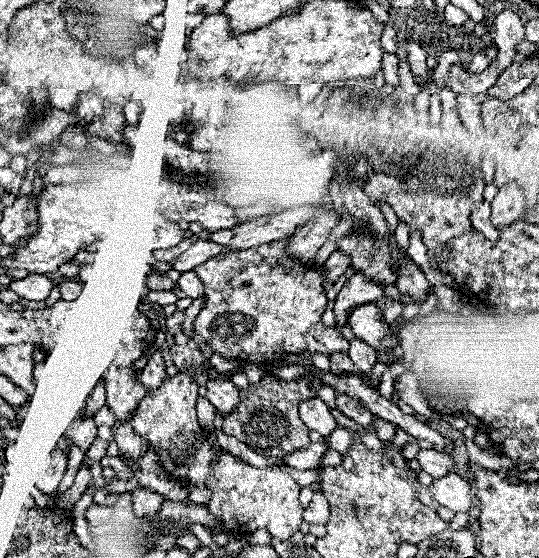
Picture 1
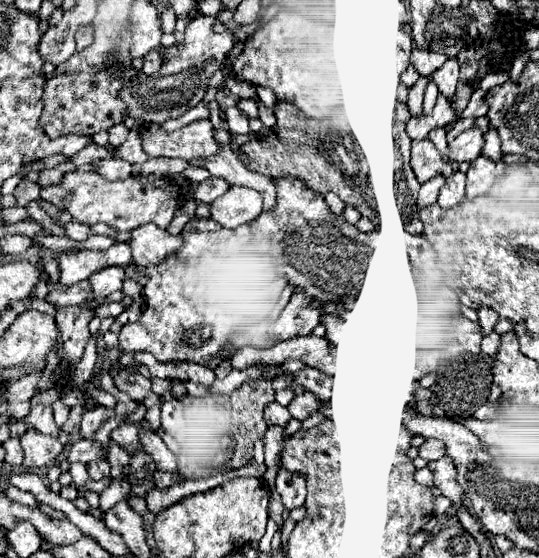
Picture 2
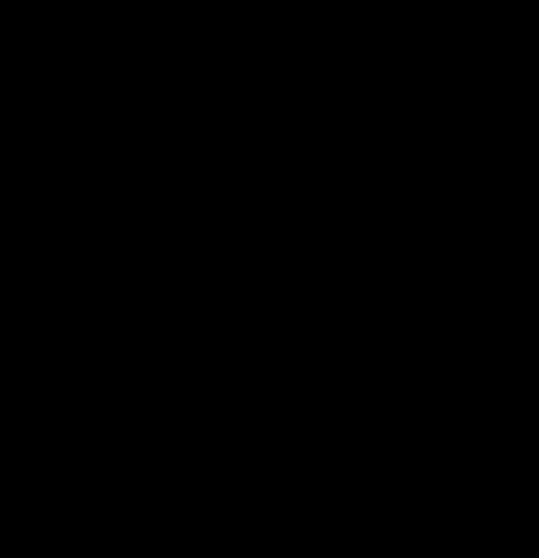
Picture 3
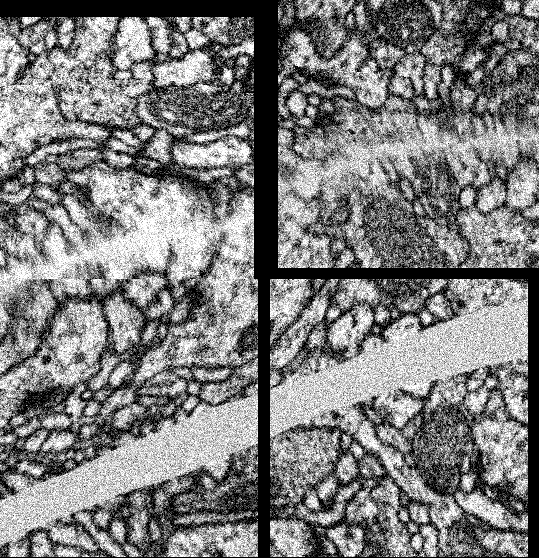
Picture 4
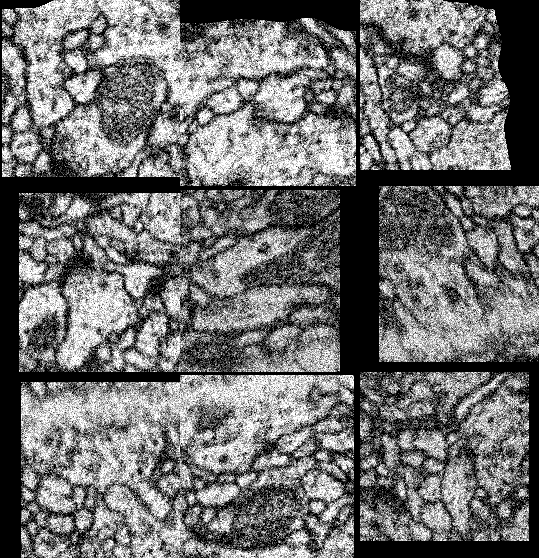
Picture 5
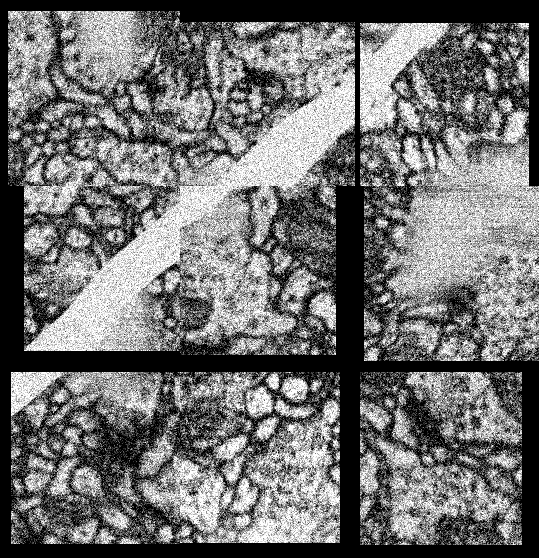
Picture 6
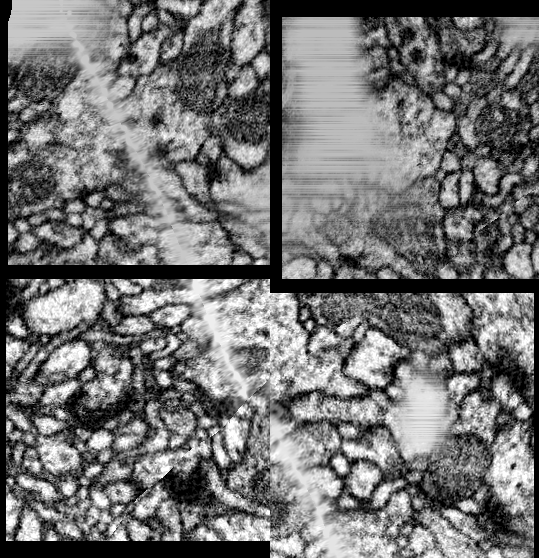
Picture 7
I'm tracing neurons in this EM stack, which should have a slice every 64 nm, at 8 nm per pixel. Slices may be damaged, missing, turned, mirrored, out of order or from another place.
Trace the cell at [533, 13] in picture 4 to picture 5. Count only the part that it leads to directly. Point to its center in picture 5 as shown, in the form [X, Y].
[494, 92]

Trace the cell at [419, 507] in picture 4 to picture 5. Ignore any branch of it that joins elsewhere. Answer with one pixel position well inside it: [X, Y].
[430, 490]

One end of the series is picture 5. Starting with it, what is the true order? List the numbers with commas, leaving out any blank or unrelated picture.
5, 1, 6, 7, 2, 4

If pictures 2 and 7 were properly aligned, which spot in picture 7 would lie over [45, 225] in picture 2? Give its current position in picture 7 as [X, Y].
[109, 258]

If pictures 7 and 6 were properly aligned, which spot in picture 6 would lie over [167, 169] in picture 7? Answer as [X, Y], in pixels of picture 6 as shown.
[118, 94]

